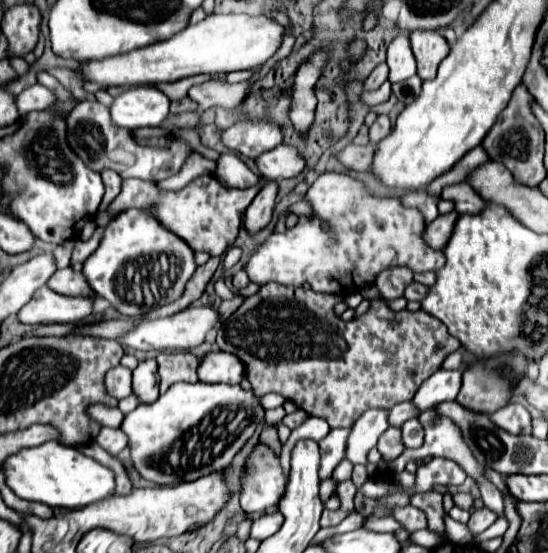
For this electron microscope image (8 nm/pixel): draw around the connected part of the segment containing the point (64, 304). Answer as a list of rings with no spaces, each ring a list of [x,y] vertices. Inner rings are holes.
[[[42,286],[34,292],[32,300],[20,310],[24,324],[74,324],[94,312],[94,300],[86,296],[62,296]]]

